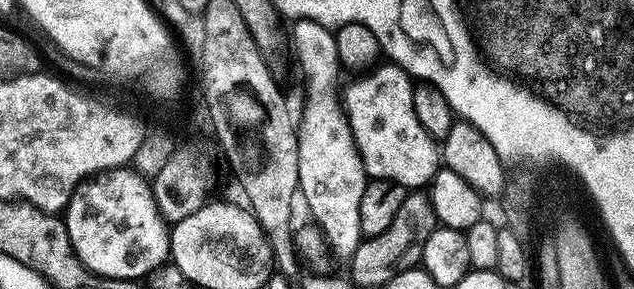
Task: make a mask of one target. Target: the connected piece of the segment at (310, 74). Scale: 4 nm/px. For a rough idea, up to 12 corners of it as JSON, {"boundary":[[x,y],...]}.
{"boundary":[[292,27],[305,75],[299,196],[334,257],[363,239],[367,177],[335,32]]}

